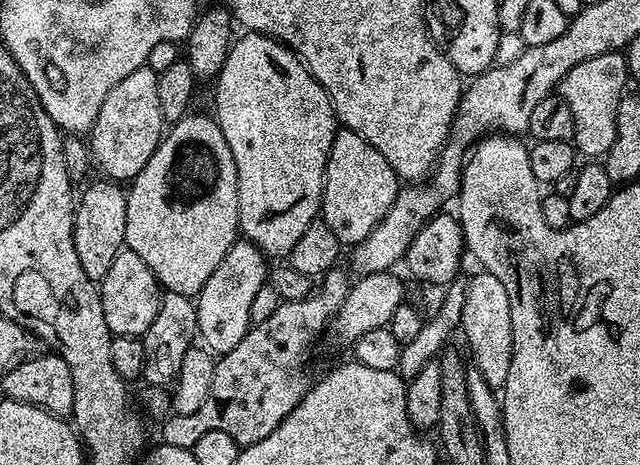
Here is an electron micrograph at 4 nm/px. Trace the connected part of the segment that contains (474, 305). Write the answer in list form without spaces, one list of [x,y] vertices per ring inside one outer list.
[[[477,270],[474,276],[468,277],[467,298],[463,298],[463,318],[461,319],[460,335],[465,335],[469,343],[469,352],[473,355],[473,364],[481,375],[481,380],[489,388],[504,389],[507,374],[511,370],[513,353],[515,351],[515,333],[511,330],[511,298],[507,298],[507,290],[503,282],[495,278],[495,274],[484,270]]]

